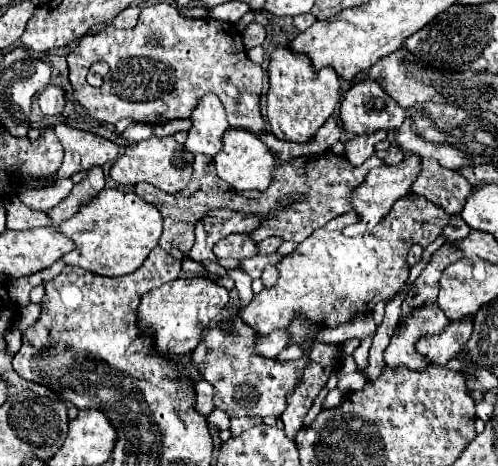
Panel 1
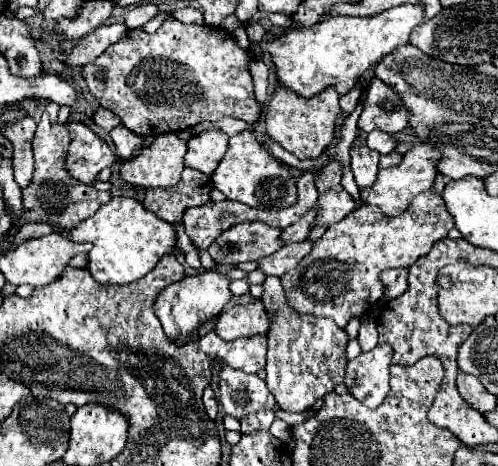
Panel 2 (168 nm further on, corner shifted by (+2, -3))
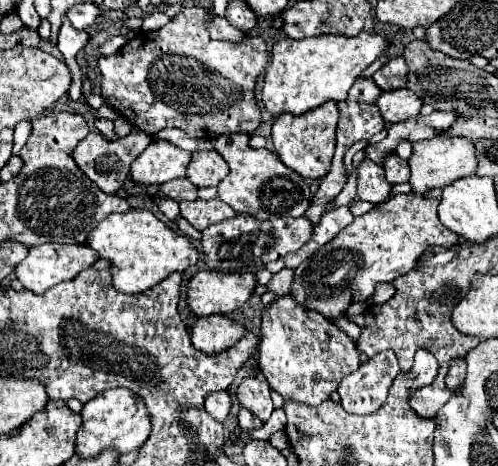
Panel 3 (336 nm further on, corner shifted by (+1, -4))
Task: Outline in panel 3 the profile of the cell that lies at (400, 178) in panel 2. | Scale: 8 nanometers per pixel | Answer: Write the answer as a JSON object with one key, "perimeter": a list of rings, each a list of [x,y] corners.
{"perimeter":[[[433,137],[433,139],[421,141],[421,145],[413,147],[409,165],[411,165],[409,183],[415,193],[423,193],[433,187],[445,187],[445,185],[451,185],[453,181],[473,175],[477,171],[475,145],[473,145],[473,141],[463,139],[463,137]]]}

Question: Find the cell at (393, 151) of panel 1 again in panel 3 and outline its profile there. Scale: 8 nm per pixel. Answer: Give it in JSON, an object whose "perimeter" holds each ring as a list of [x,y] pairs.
{"perimeter":[[[393,155],[389,157],[389,161],[385,161],[385,175],[387,175],[387,181],[391,185],[399,185],[399,183],[407,183],[409,179],[409,163],[403,161],[399,155]]]}

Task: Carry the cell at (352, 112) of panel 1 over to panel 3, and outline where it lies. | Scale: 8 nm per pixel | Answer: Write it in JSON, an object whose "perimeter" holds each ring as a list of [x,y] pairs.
{"perimeter":[[[397,89],[397,91],[383,91],[377,99],[377,107],[385,121],[399,123],[409,117],[419,115],[423,101],[411,89]]]}

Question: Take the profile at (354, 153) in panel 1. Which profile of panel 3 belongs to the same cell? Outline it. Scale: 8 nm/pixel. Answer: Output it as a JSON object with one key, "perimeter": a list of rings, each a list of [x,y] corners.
{"perimeter":[[[371,161],[359,165],[357,175],[357,195],[369,203],[383,203],[391,195],[391,185],[385,181],[385,171]]]}

